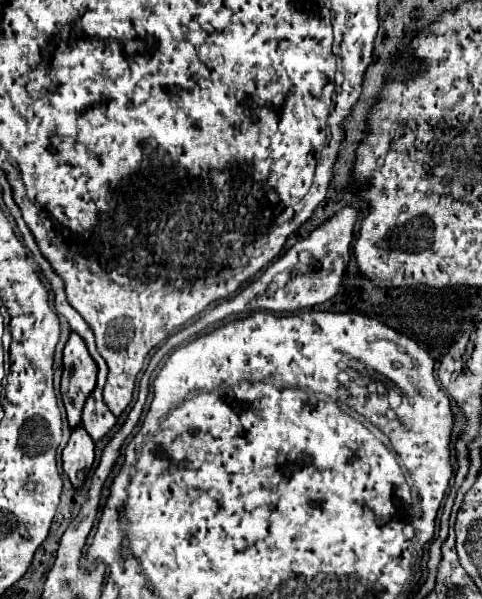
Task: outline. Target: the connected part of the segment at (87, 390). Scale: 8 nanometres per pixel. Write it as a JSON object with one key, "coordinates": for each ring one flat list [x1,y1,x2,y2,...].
{"coordinates":[[70,333,70,339,64,349,64,373,62,373,62,399,72,429,80,425,82,407,96,387,96,363,88,355,84,341]]}

